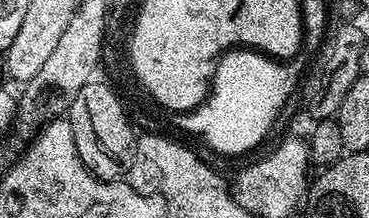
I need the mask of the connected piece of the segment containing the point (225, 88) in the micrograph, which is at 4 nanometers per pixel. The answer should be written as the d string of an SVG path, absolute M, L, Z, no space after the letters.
M231 49L219 57L214 69L209 95L190 112L179 113L175 120L186 132L198 136L212 149L222 154L242 154L256 147L271 130L293 90L297 89L302 73L300 61L287 62L267 56L256 50Z

